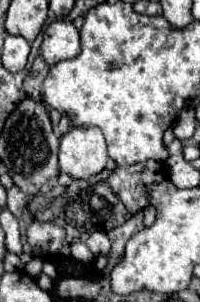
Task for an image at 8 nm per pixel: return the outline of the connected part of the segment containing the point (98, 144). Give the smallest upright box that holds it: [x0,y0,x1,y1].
[60,128,108,180]

